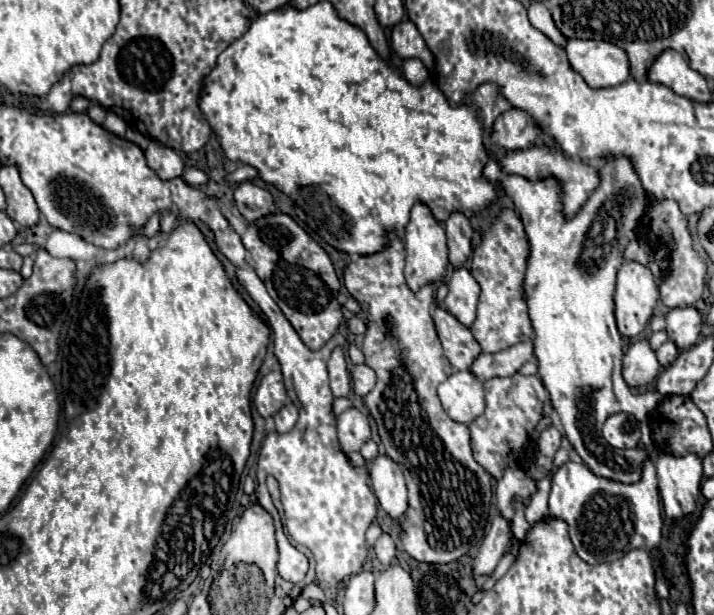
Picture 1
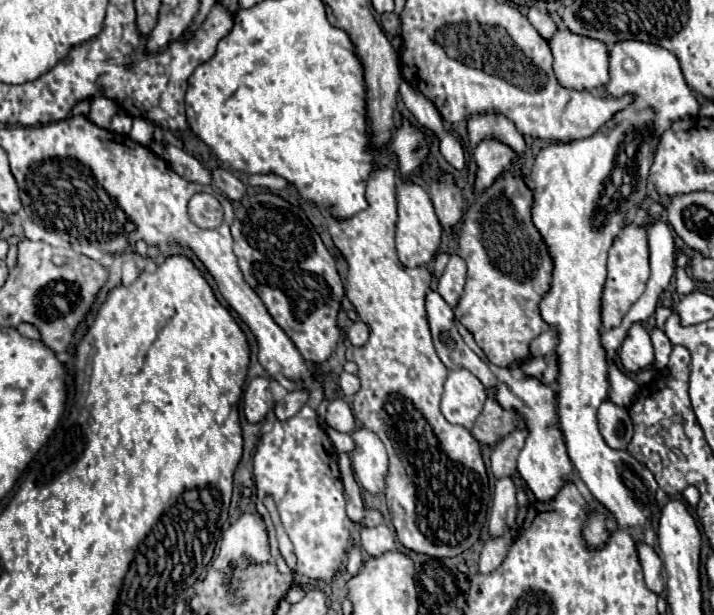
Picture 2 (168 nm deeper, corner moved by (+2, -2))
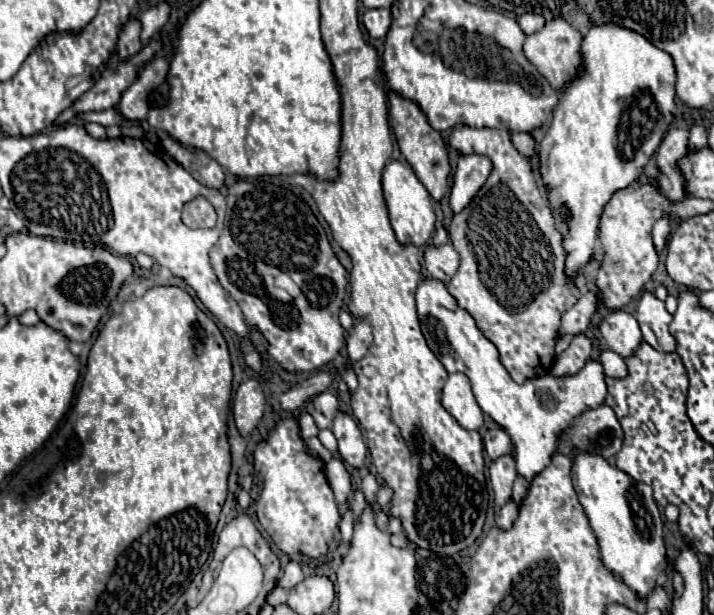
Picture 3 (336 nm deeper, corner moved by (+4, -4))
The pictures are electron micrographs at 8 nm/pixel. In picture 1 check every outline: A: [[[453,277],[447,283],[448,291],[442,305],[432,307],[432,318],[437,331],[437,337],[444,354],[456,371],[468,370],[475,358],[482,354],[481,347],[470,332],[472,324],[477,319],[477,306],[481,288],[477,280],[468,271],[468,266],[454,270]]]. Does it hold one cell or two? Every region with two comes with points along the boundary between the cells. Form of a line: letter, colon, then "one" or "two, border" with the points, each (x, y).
A: two, border (442, 305), (443, 308), (469, 329)

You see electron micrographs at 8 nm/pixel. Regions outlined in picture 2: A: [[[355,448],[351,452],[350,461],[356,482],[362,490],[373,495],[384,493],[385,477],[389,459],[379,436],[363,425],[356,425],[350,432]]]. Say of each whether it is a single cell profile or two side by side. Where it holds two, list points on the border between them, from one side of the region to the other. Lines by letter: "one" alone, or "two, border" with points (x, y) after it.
A: one

